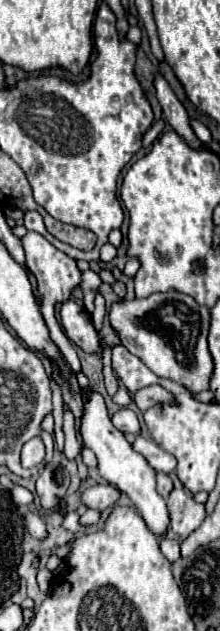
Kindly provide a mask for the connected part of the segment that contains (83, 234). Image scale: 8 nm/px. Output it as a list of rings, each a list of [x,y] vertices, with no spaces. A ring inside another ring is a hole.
[[[40,207],[40,215],[44,217],[44,223],[46,223],[46,229],[60,241],[72,245],[72,247],[78,247],[78,249],[92,249],[96,245],[96,235],[88,229],[80,229],[80,227],[74,227],[74,225],[66,225],[62,221],[56,221],[54,217],[50,217],[42,207]]]

